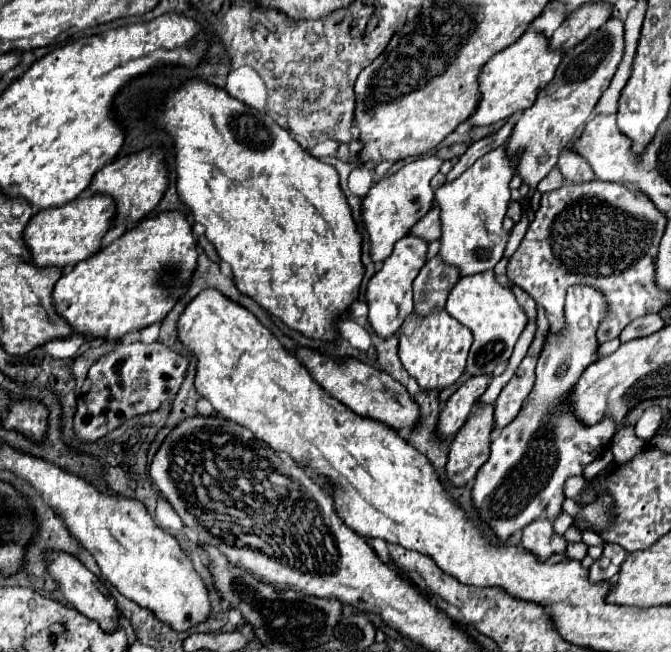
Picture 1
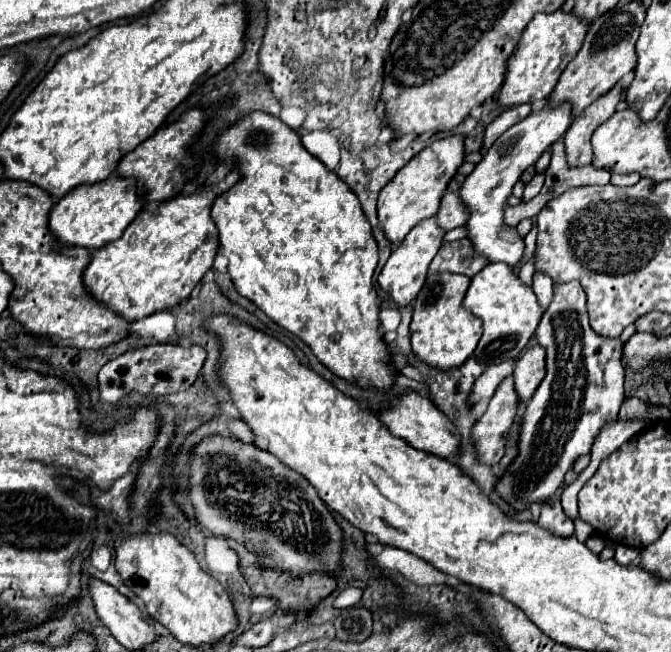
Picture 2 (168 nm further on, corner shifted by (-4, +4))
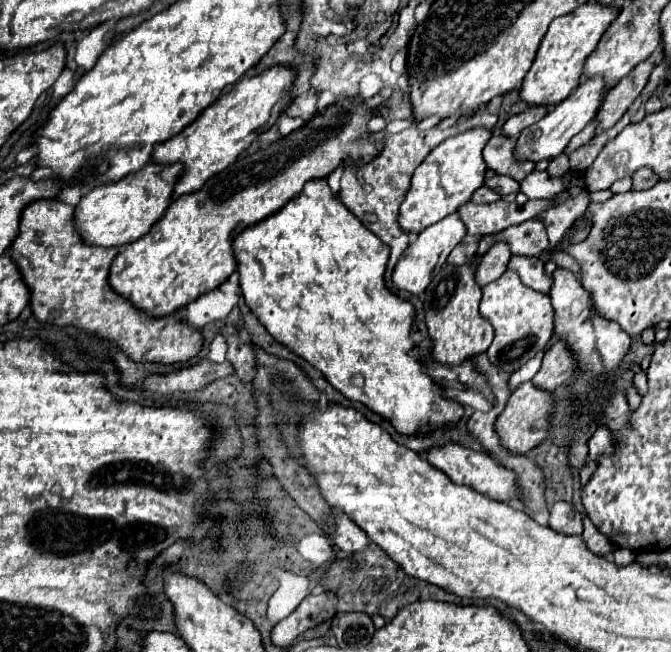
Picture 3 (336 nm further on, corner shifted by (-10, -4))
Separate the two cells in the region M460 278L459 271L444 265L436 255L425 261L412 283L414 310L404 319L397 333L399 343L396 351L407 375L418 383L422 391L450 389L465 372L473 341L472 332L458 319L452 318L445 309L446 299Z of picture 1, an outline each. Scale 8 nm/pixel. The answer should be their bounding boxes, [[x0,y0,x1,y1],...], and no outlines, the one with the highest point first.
[[412,255,460,318],[397,309,473,391]]

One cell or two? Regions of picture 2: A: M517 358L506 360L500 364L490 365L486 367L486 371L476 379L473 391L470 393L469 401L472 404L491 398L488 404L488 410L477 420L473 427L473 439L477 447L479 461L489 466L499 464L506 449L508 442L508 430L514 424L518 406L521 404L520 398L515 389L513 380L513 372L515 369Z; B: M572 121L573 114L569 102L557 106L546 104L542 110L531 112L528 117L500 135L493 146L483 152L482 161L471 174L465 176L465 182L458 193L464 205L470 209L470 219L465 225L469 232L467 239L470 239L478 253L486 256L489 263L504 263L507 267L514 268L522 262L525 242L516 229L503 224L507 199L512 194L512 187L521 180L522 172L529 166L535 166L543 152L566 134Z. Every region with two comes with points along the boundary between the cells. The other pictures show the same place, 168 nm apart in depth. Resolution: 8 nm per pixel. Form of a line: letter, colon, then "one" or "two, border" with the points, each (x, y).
A: two, border (512, 376), (507, 376), (497, 386), (491, 398)
B: one

